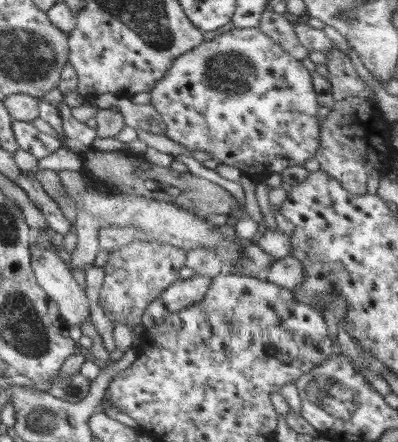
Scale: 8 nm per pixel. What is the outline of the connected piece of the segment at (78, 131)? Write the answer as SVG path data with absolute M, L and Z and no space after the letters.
M64 100L61 101L59 114L61 115L63 132L67 139L66 146L69 150L79 155L89 150L96 138L97 129L87 126L85 122L78 121L72 115L71 108Z

